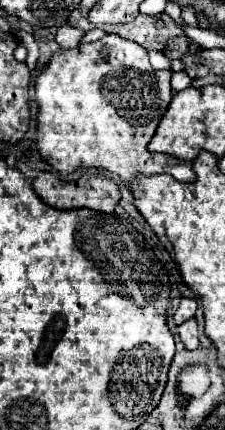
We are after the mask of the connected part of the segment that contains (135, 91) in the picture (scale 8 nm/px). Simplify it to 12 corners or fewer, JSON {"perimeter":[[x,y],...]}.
{"perimeter":[[119,35],[59,51],[35,83],[37,149],[195,183],[149,153],[171,71]]}

